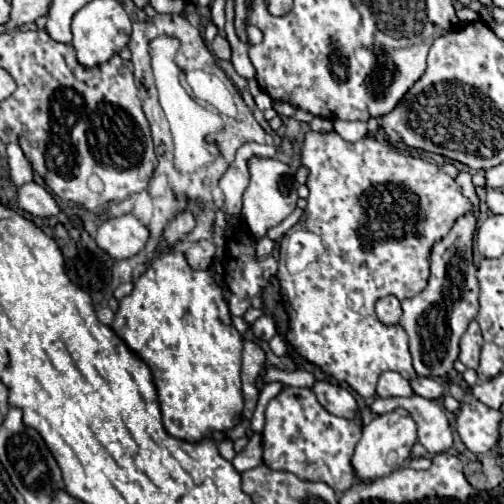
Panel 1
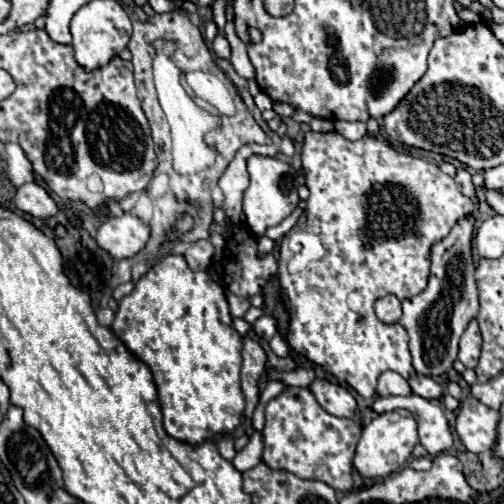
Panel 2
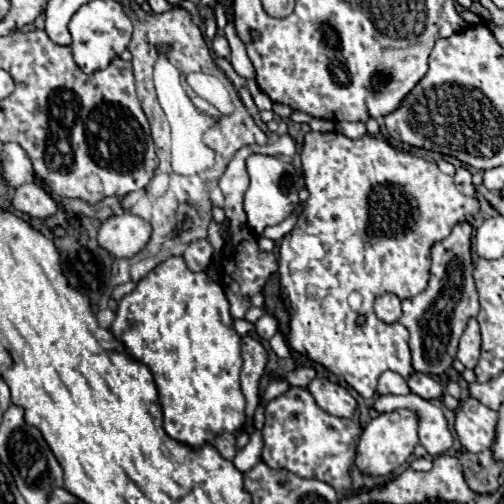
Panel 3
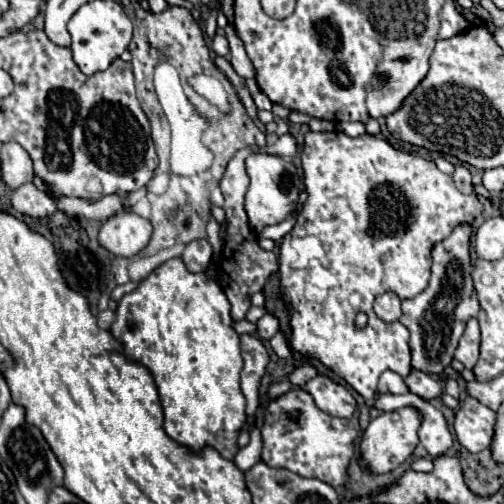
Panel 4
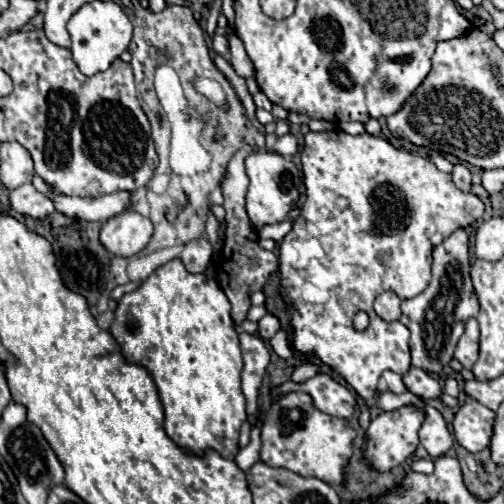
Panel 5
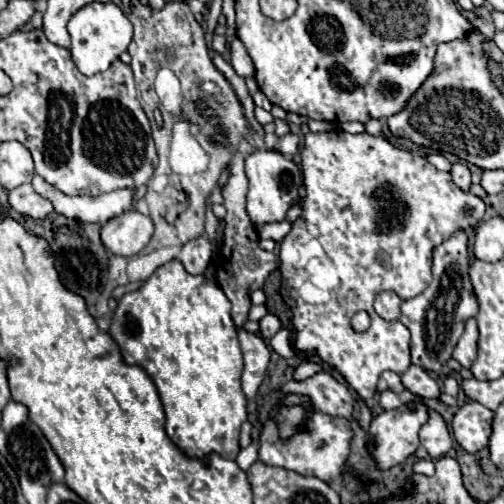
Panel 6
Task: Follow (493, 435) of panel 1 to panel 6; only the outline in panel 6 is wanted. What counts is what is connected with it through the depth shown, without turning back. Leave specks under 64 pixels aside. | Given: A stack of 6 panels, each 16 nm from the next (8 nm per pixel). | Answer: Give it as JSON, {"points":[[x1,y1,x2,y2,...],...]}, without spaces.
{"points":[[470,400,470,404,464,404,452,420,456,442,466,452,472,452,472,454,484,450,492,434,492,420,494,420,492,410,478,404,476,400]]}

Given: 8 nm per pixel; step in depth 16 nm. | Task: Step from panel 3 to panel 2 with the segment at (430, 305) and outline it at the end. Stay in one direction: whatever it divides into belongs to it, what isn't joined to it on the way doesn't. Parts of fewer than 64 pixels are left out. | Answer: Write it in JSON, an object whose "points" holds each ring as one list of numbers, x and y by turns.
{"points":[[472,214,460,218,450,234,432,246,432,268,426,290,402,302,404,314,400,324,410,336,412,366,418,374,432,378,444,376,458,356,458,340,462,332,478,314,478,286,472,262,474,222,476,218]]}

